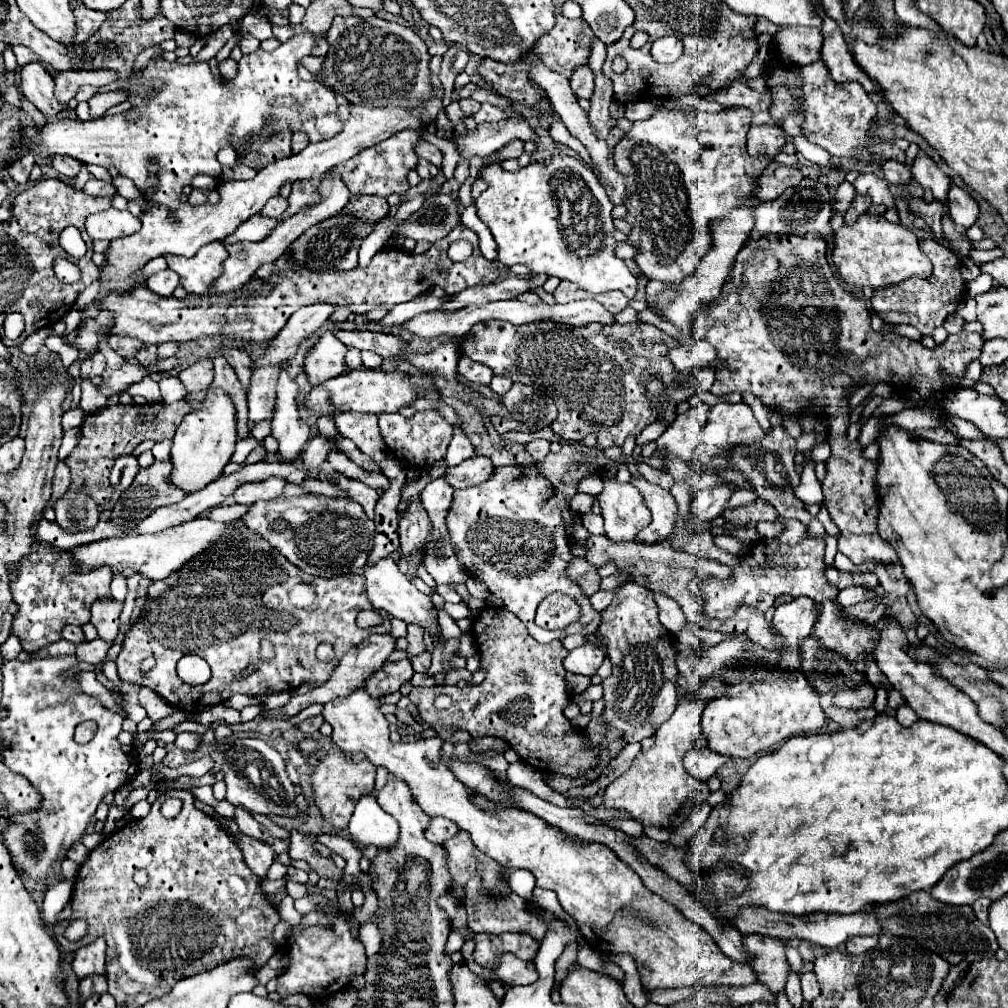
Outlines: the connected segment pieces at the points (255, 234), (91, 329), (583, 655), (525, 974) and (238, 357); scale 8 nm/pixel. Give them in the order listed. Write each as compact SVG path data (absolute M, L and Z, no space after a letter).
M259 214L251 216L245 224L241 224L233 234L229 234L223 244L231 244L231 242L239 242L239 240L263 240L265 236L269 236L269 230L273 230L273 226L279 222L281 218L263 218Z
M103 312L97 318L83 318L83 322L85 322L85 326L79 330L77 338L71 342L73 346L77 346L77 348L83 350L83 354L79 358L87 358L89 352L97 350L99 334L107 334L109 326L113 324L113 320L111 320L111 316L107 312Z
M583 644L567 654L567 658L563 660L563 666L567 672L593 676L597 668L603 664L603 660L605 660L605 652L599 646Z
M507 952L499 958L493 972L495 972L497 980L505 986L525 986L525 984L533 984L537 980L535 964L519 960L511 952Z
M223 346L221 354L227 358L227 362L233 366L241 386L247 390L249 388L249 382L251 382L251 376L253 376L253 362L249 358L249 354L245 350L239 350L239 348L231 348L231 346Z

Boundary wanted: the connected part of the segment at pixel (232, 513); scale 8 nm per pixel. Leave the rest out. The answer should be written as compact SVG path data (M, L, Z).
M233 504L233 506L217 506L213 508L207 518L209 520L223 520L223 522L235 522L237 518L241 518L247 512L247 506L241 504Z

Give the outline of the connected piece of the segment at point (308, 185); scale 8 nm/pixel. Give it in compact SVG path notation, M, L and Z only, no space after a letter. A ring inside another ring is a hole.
M311 178L311 180L303 180L303 182L295 182L291 196L289 196L289 208L281 214L281 218L287 218L291 214L295 214L299 208L309 206L319 202L317 194L315 194L315 186L319 184L321 178Z

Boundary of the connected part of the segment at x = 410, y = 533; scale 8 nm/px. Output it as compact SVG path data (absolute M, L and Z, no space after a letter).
M419 498L407 502L399 518L399 538L401 538L401 560L397 562L399 568L407 578L415 576L415 566L421 564L425 538L431 530L431 522Z

